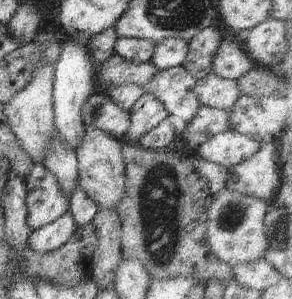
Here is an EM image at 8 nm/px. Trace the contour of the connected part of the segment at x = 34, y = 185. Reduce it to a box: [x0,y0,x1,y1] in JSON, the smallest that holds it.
[25,164,67,231]

